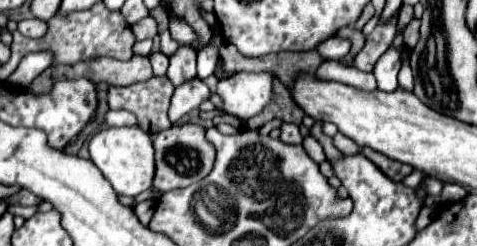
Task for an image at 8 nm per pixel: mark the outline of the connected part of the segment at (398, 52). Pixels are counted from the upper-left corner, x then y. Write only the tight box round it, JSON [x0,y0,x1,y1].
[374,46,404,92]

